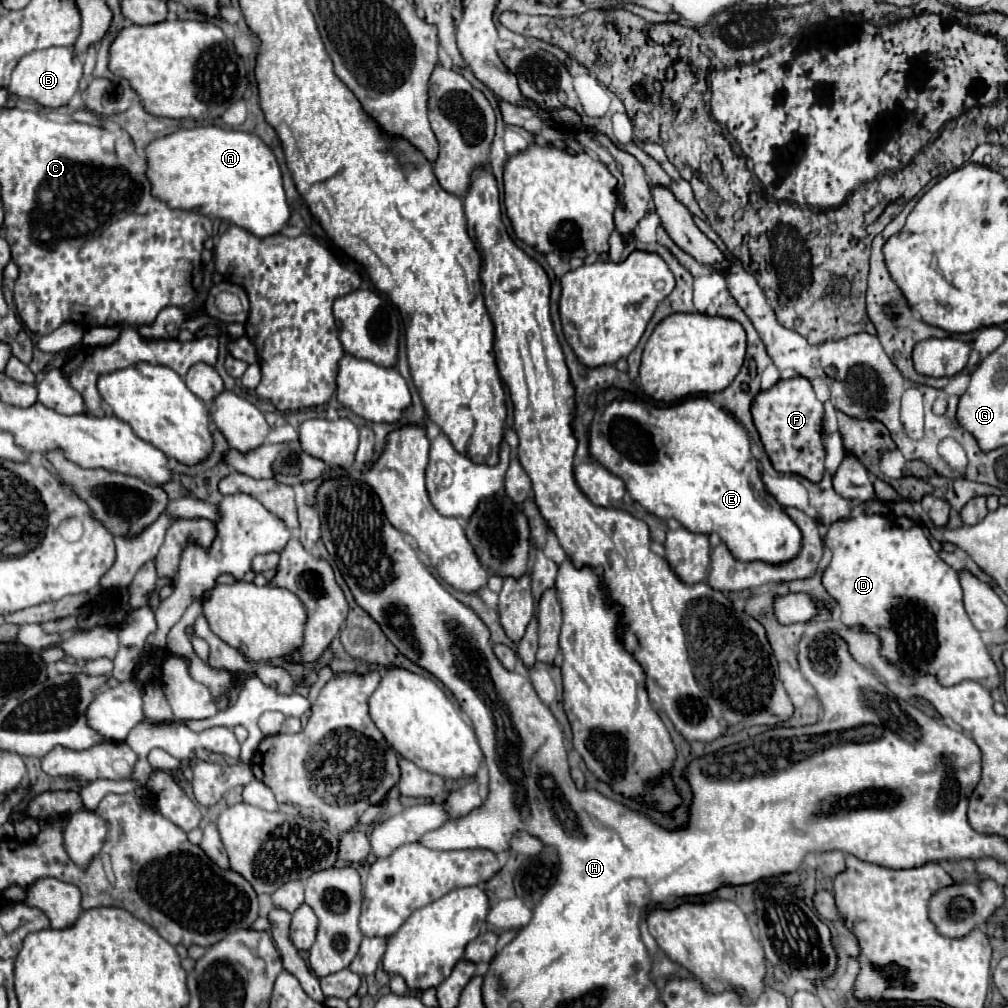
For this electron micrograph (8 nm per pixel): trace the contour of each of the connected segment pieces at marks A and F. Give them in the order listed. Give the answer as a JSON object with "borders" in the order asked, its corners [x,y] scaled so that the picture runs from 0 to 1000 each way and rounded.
{"borders":[[[[196,125],[190,129],[177,129],[173,133],[155,137],[145,145],[145,175],[151,183],[151,194],[165,200],[169,206],[192,208],[200,214],[222,216],[256,236],[276,232],[288,216],[284,192],[280,187],[280,173],[270,149],[258,135],[240,129],[220,129],[214,125]]],[[[802,375],[774,377],[762,389],[754,389],[746,397],[746,415],[770,468],[790,470],[808,480],[815,476],[817,440],[813,440],[813,425],[817,421],[817,401],[810,395]]]]}

